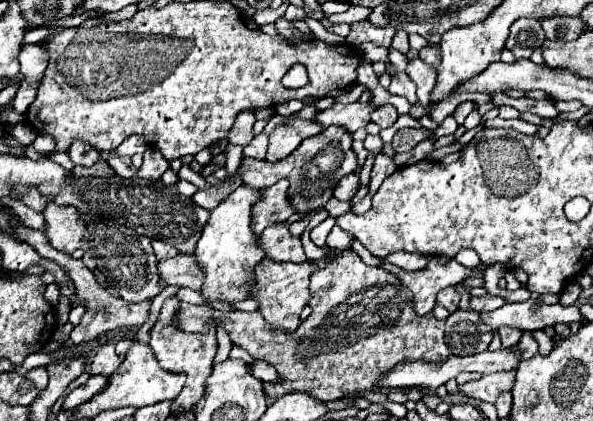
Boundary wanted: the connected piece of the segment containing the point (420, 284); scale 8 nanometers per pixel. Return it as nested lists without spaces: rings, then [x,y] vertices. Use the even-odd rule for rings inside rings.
[[[433,257],[429,265],[421,271],[401,271],[397,275],[403,285],[407,285],[413,291],[413,303],[415,303],[415,313],[425,315],[433,311],[435,307],[435,297],[439,291],[445,287],[461,283],[465,277],[483,277],[481,271],[467,269],[459,265],[455,259],[449,257]]]

